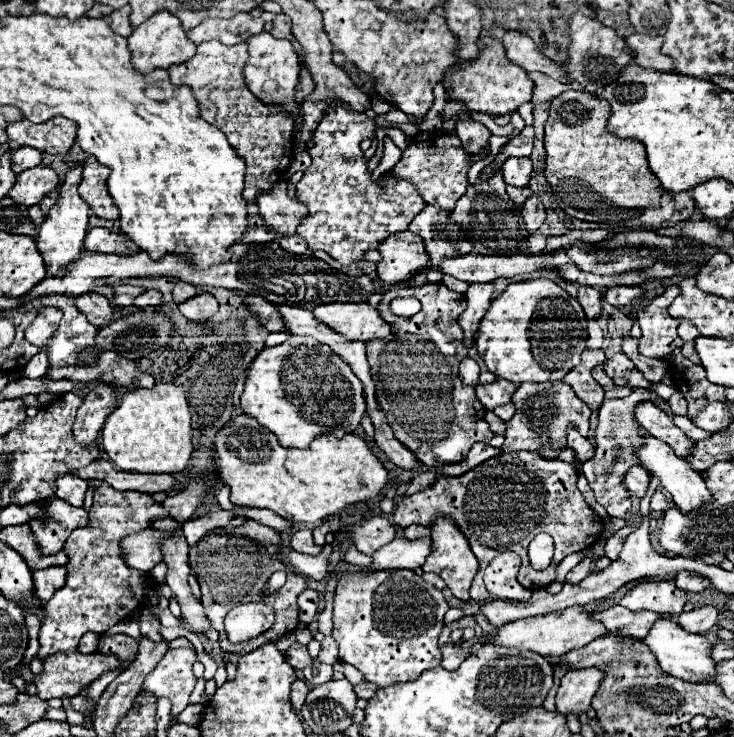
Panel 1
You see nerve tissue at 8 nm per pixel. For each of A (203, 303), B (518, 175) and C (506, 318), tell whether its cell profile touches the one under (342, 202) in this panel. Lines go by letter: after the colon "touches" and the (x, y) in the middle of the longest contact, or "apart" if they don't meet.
A: apart
B: apart
C: apart

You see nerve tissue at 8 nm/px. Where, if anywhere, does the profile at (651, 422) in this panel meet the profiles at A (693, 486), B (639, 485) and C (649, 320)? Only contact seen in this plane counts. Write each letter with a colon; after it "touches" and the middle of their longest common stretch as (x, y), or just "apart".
A: touches (668, 445)
B: apart
C: apart

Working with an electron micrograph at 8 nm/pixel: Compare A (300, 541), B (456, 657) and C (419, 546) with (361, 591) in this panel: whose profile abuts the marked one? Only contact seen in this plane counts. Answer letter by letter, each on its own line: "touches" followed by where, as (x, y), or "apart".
A: apart
B: touches (441, 652)
C: touches (394, 568)

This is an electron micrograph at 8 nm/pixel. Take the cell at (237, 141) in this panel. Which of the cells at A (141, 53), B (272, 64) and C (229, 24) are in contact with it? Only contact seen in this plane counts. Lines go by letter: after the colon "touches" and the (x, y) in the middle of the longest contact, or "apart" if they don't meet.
A: touches (185, 61)
B: touches (256, 95)
C: touches (221, 42)

